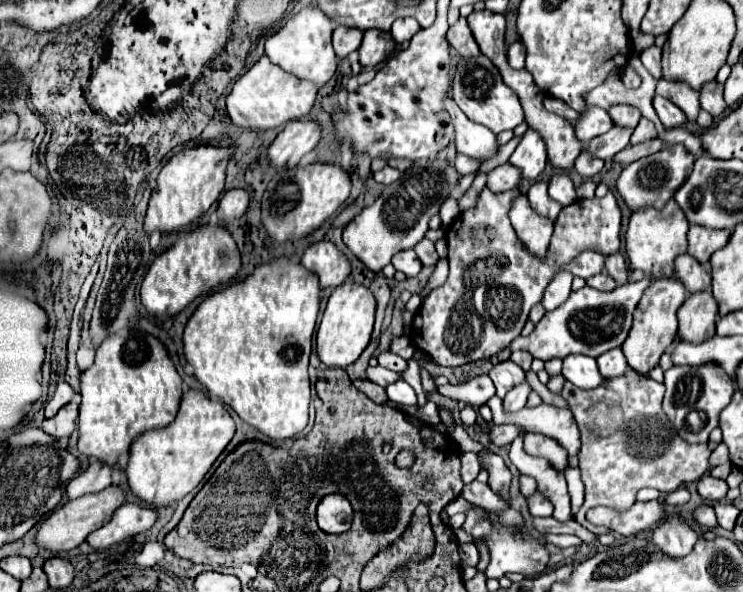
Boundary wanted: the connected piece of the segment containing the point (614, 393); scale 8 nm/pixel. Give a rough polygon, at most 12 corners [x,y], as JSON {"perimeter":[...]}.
{"perimeter":[[627,369],[565,383],[581,431],[585,503],[629,509],[641,487],[699,481],[707,443],[685,443],[665,385]]}

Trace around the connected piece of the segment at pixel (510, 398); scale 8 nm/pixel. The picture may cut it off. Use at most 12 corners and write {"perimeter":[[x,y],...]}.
{"perimeter":[[527,381],[505,395],[503,409],[507,413],[523,409],[531,387]]}

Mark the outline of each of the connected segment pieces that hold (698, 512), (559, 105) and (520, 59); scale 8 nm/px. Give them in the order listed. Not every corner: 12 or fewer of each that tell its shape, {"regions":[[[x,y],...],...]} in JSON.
{"regions":[[[711,505],[695,509],[695,519],[707,527],[715,529],[717,519]],[[545,97],[545,107],[553,113],[575,121],[575,113],[567,103]],[[521,41],[509,47],[509,65],[525,69],[525,47]]]}

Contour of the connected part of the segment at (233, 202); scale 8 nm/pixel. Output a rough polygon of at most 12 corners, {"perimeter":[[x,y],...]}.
{"perimeter":[[245,189],[225,191],[217,209],[219,221],[229,223],[247,211]]}

